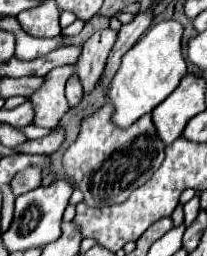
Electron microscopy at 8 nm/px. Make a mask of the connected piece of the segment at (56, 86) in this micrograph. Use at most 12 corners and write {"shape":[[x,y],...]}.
{"shape":[[75,64],[53,68],[33,94],[33,124],[55,128],[69,110],[63,94]]}

